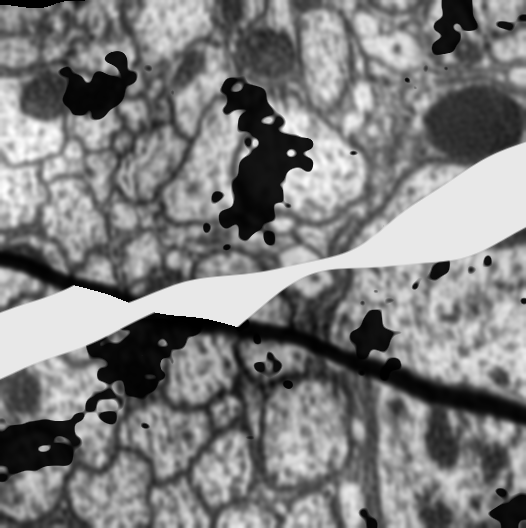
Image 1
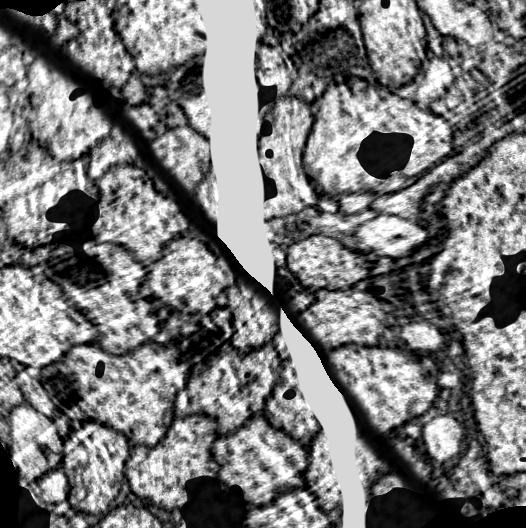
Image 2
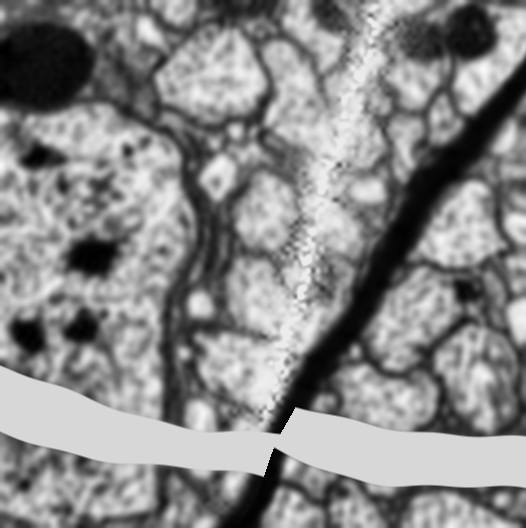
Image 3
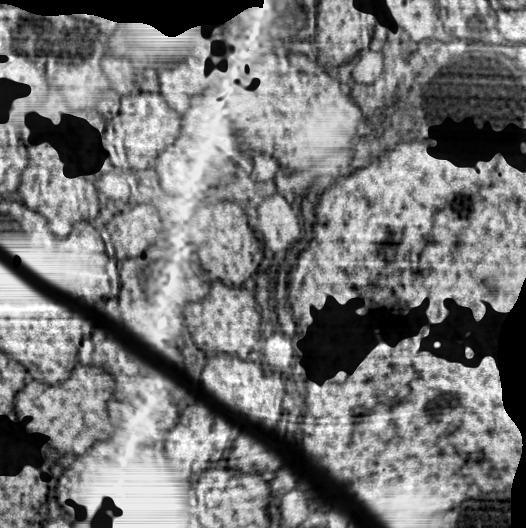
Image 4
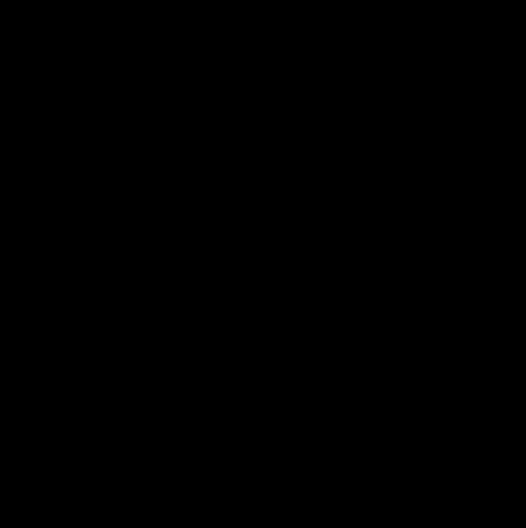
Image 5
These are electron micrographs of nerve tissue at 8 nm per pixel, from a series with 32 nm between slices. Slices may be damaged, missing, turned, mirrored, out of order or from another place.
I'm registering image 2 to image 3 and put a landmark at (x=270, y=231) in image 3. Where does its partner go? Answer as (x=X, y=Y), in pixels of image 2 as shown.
(x=317, y=276)

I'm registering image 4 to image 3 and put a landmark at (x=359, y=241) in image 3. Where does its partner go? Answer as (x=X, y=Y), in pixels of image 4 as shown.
(x=118, y=239)

